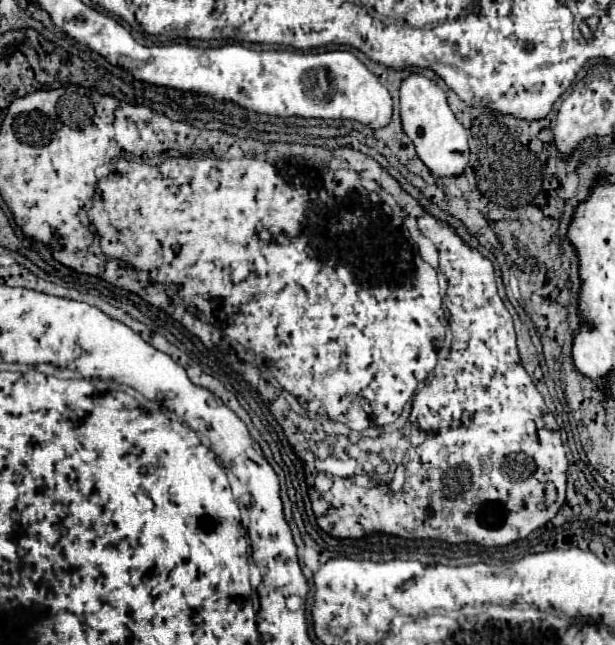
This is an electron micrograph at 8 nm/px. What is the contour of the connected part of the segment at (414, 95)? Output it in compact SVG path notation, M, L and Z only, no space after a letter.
M412 72L400 84L400 118L402 128L416 146L418 158L430 168L436 176L460 174L468 166L468 140L464 126L456 120L454 112L446 102L444 90L430 78Z

